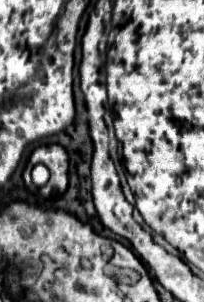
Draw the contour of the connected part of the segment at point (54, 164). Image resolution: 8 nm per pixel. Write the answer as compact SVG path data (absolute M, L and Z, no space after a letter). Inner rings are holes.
M52 144L52 146L40 146L36 148L23 171L23 180L26 188L42 198L52 198L58 194L64 194L68 188L68 156L62 146ZM36 164L44 164L50 170L50 180L44 188L36 190L32 186L31 170Z

